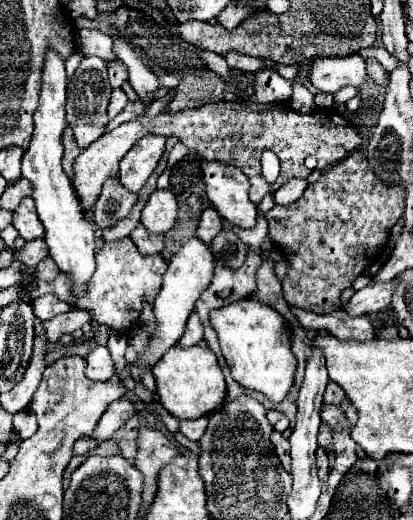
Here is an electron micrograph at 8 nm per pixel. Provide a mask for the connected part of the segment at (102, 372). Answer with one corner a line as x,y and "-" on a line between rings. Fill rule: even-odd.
95,347
89,353
85,375
91,381
107,381
115,377
115,363
111,359
111,353
105,347

